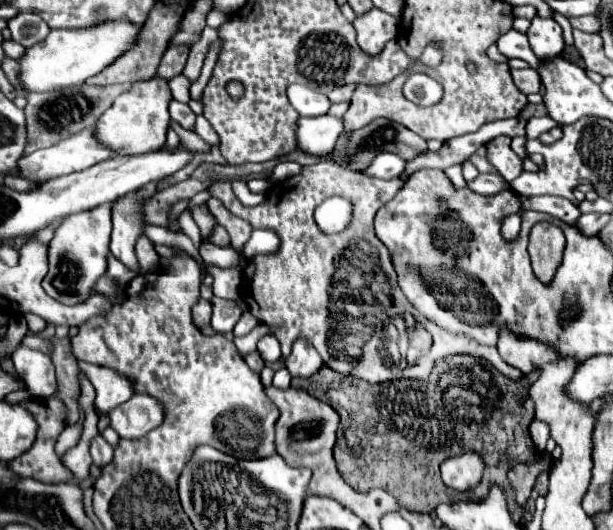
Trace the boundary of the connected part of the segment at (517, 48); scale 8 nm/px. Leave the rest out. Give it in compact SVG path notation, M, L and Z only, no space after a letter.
M508 30L506 34L500 36L500 40L496 44L498 44L502 54L506 54L508 58L522 58L530 64L530 68L534 68L538 72L540 58L536 58L536 54L532 52L526 34L520 34L516 30Z

